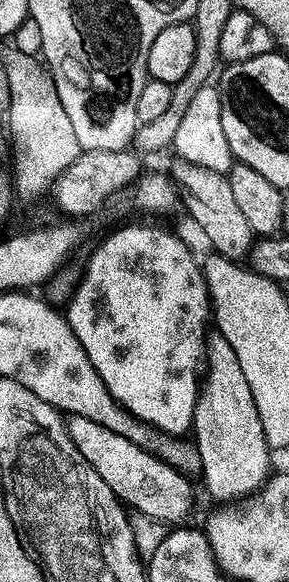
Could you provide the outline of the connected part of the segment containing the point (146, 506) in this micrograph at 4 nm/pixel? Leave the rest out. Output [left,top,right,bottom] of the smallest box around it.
[66,417,195,523]

